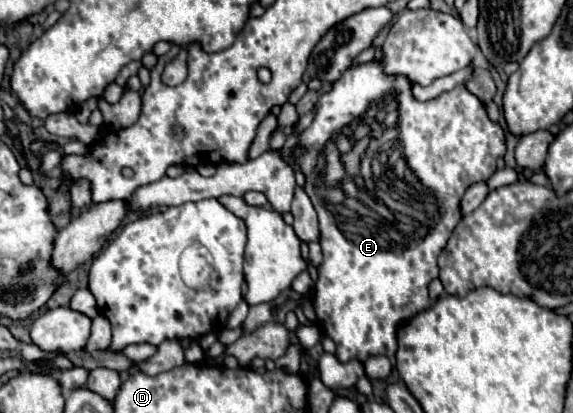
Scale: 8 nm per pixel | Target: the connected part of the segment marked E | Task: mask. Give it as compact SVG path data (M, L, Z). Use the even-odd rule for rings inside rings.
M366 62L362 66L348 68L340 80L334 82L334 88L320 96L316 102L316 118L302 132L300 145L296 146L293 157L306 174L306 194L310 196L320 218L320 244L324 260L318 266L318 280L314 286L314 310L322 332L336 344L338 360L366 362L370 356L390 354L396 344L398 326L430 306L428 282L438 276L438 256L442 254L442 248L452 236L456 224L462 220L460 200L468 186L474 182L484 182L492 176L492 172L496 172L496 158L504 152L504 130L488 118L482 102L464 86L456 86L430 102L416 102L410 94L410 82L400 76L384 74L380 62ZM384 96L394 96L394 112L398 116L396 124L406 160L400 152L400 144L392 140L390 150L384 148L378 152L376 162L362 154L358 154L356 160L350 156L350 162L360 164L342 164L346 172L342 172L340 178L334 174L328 176L330 162L324 160L324 148L330 142L336 144L336 132L342 132L358 120L358 116L366 114L372 102L378 102Z

